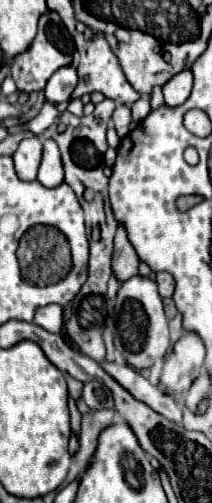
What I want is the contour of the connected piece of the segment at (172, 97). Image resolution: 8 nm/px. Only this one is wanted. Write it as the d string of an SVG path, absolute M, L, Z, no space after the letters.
M183 69L181 73L177 73L177 77L171 77L163 85L165 103L169 107L177 107L177 105L185 103L187 97L189 97L189 93L191 93L191 85L193 85L193 75L191 75L189 69Z

